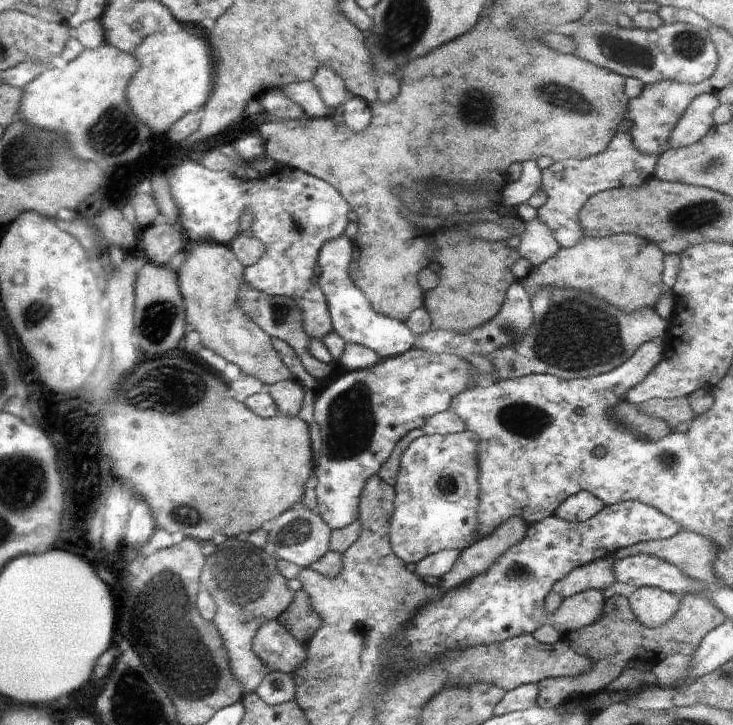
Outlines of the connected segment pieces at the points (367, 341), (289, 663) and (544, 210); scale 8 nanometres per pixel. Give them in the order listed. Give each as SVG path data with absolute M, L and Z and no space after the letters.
M342 234L336 240L326 242L322 246L318 258L317 264L321 268L318 284L328 306L333 330L346 344L366 346L366 348L376 352L382 360L400 356L400 354L404 354L408 349L415 346L415 335L406 323L388 318L381 312L375 311L368 304L362 290L350 280L348 266L350 266L350 260L352 260L352 252L351 239L346 234Z
M278 619L260 626L252 639L252 652L270 670L292 675L308 658L307 643L298 642Z
M618 132L606 146L606 150L602 150L600 154L594 154L584 160L570 158L554 162L552 166L541 170L542 180L539 189L546 194L547 200L545 204L537 208L538 220L542 220L550 228L561 247L574 246L584 237L578 216L589 198L593 194L612 190L612 188L642 186L646 179L654 175L658 158L659 156L650 156L640 152L634 146L630 134Z

